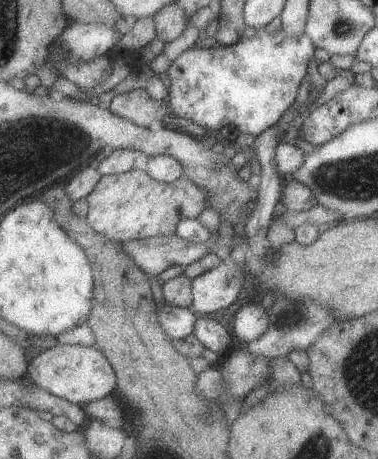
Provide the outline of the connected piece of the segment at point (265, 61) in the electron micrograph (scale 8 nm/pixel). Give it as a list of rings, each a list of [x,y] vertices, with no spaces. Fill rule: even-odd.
[[[260,27],[256,29],[253,38],[245,37],[229,47],[201,49],[195,44],[170,64],[167,72],[170,79],[169,105],[175,116],[193,121],[204,129],[220,131],[225,126],[232,126],[238,133],[254,135],[257,138],[274,128],[296,104],[300,98],[301,82],[309,74],[309,62],[315,56],[316,50],[316,45],[306,32],[292,37],[284,28],[271,33]]]

